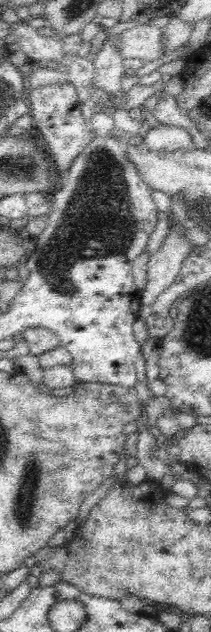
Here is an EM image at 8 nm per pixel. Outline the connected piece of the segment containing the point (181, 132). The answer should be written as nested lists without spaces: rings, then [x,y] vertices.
[[[158,124],[149,127],[143,136],[143,143],[152,152],[176,152],[193,148],[190,132],[176,125]]]

